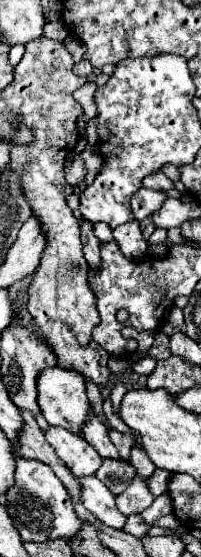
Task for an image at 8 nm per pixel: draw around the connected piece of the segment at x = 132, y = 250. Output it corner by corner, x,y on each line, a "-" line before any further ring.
131,222
131,224
125,224
121,228
115,228
113,230
113,240
117,242
119,250
129,258
129,260
141,260
147,252
147,242
143,240
141,236
141,230
139,230
139,222

